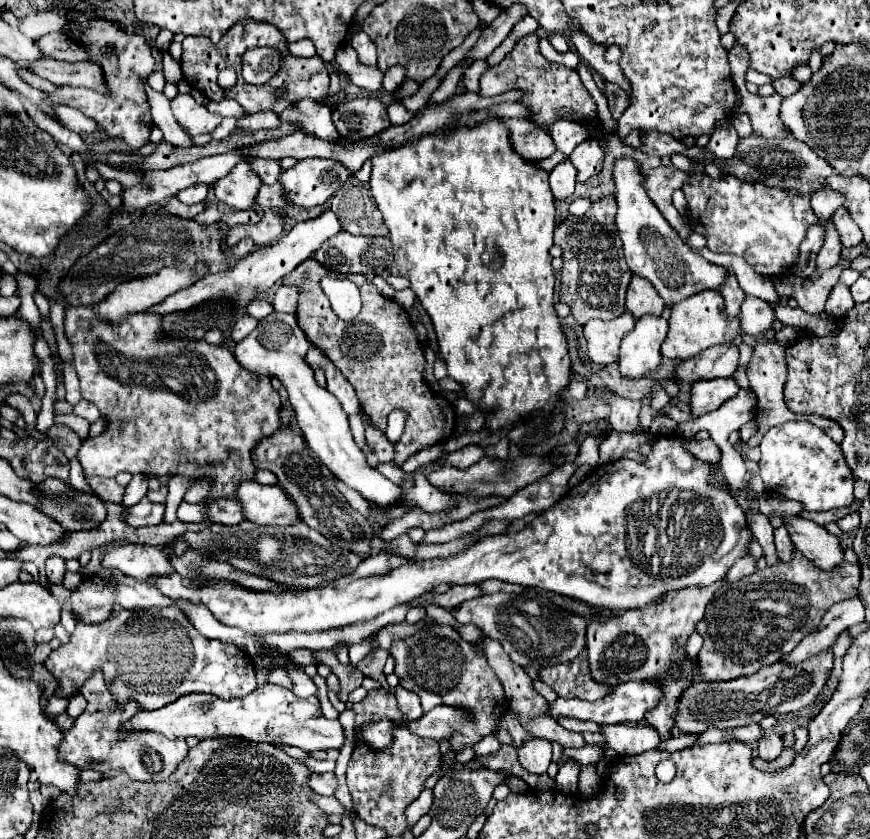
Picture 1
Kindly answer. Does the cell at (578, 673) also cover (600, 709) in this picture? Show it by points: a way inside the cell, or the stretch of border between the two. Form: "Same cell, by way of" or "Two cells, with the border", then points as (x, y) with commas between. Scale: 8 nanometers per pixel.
Two cells, with the border (560, 697), (575, 697), (586, 701), (595, 701), (604, 698), (605, 696), (607, 696), (607, 694), (610, 694), (612, 692), (612, 689)

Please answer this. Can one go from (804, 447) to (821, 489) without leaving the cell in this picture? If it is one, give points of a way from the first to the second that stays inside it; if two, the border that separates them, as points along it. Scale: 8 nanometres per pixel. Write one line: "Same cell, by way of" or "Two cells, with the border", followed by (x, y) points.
Same cell, by way of (819, 468)

